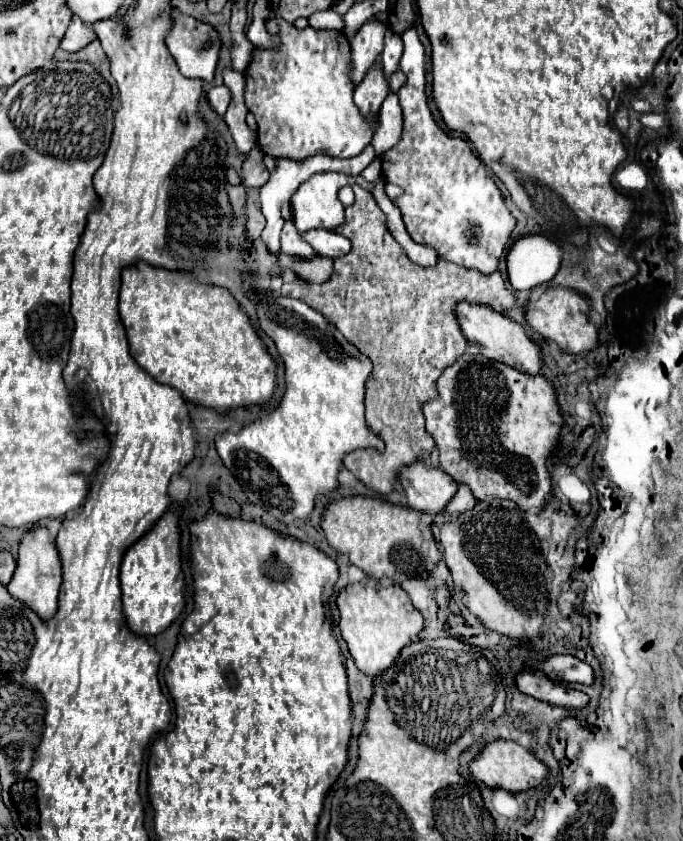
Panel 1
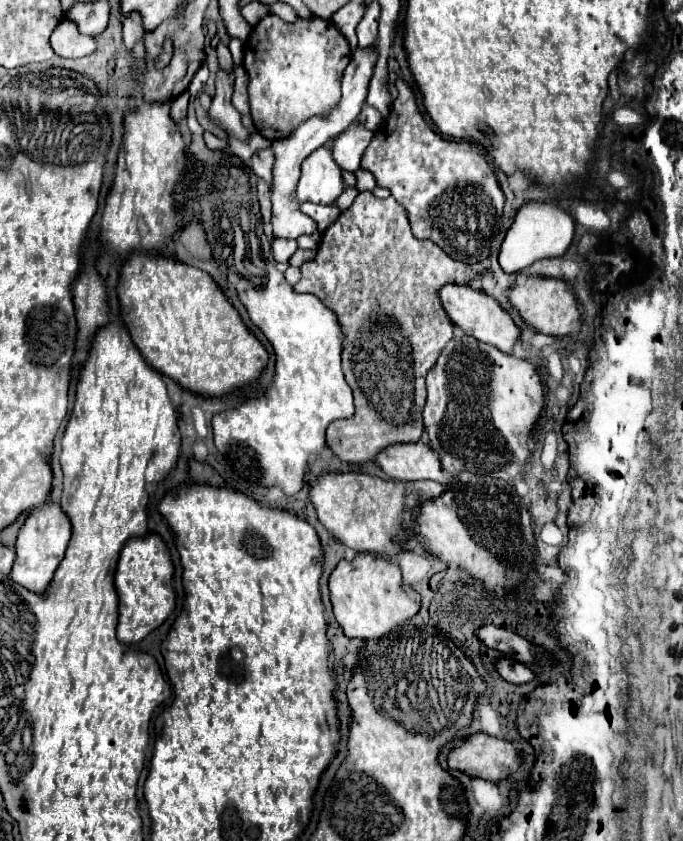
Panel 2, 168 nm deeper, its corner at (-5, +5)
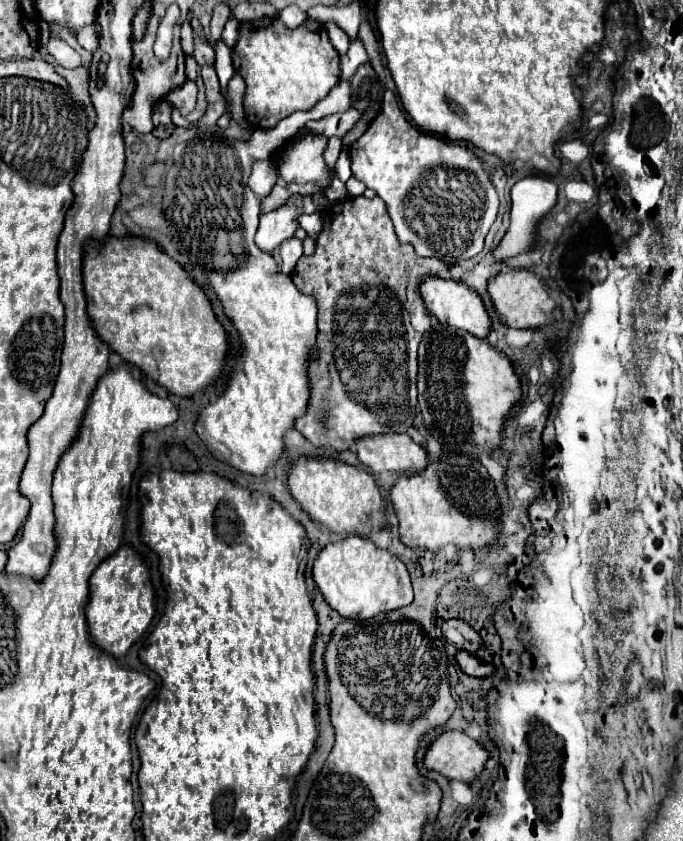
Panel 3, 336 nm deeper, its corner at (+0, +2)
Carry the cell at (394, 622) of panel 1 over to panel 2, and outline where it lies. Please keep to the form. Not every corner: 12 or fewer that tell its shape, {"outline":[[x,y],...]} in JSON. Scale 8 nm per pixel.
{"outline":[[342,558],[330,574],[348,638],[378,640],[420,610],[398,564]]}

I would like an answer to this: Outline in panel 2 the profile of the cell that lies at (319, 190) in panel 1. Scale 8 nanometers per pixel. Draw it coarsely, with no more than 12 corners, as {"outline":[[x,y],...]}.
{"outline":[[322,146],[302,162],[298,198],[332,204],[342,170]]}

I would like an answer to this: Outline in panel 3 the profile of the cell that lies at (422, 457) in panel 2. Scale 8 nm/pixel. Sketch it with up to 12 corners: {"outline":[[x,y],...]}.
{"outline":[[407,433],[369,435],[357,457],[373,473],[421,471],[427,451]]}

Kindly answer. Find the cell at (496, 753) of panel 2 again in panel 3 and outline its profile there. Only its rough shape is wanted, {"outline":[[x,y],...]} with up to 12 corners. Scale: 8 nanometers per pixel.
{"outline":[[445,731],[431,743],[425,767],[471,783],[489,753],[463,731]]}

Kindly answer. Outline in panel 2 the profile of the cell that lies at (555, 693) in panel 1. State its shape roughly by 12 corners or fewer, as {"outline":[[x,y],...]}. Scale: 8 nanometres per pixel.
{"outline":[[512,658],[496,660],[498,674],[512,684],[534,678],[532,670]]}

